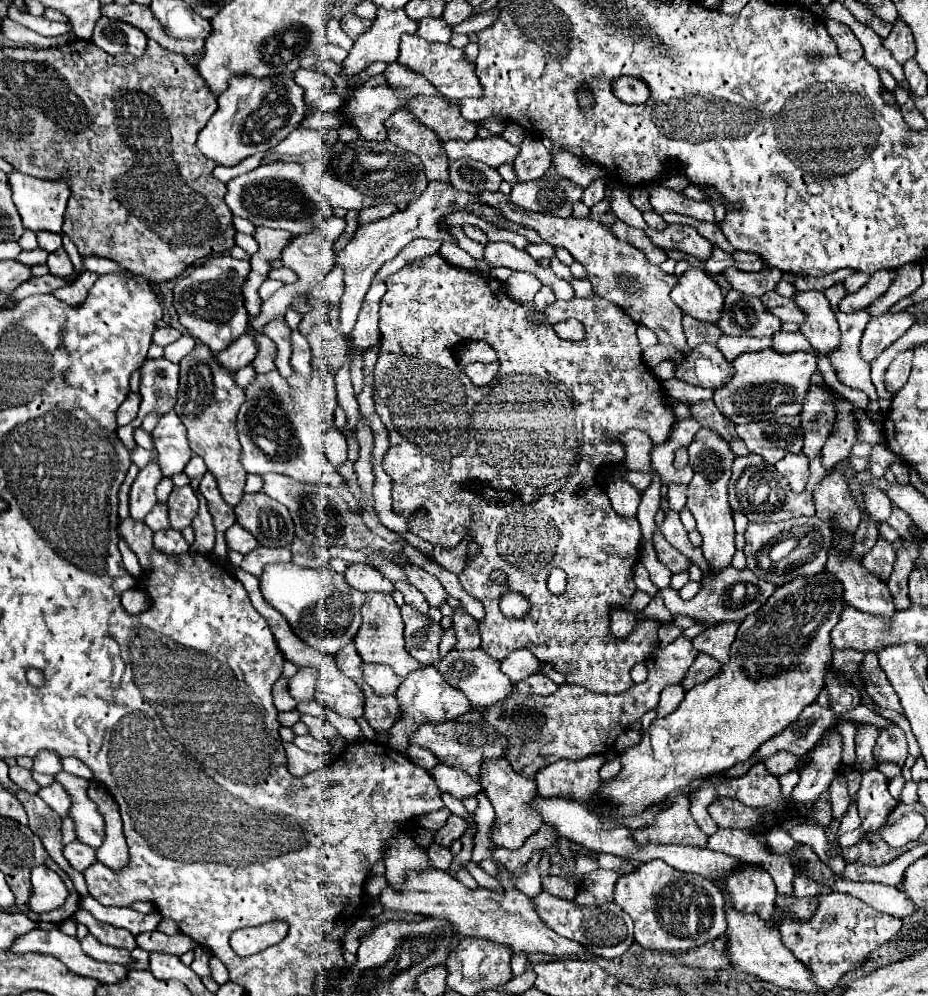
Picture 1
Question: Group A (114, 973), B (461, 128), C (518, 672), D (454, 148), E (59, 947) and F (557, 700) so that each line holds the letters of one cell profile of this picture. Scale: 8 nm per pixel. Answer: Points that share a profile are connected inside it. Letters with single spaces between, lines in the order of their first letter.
A E
B
C
D
F

